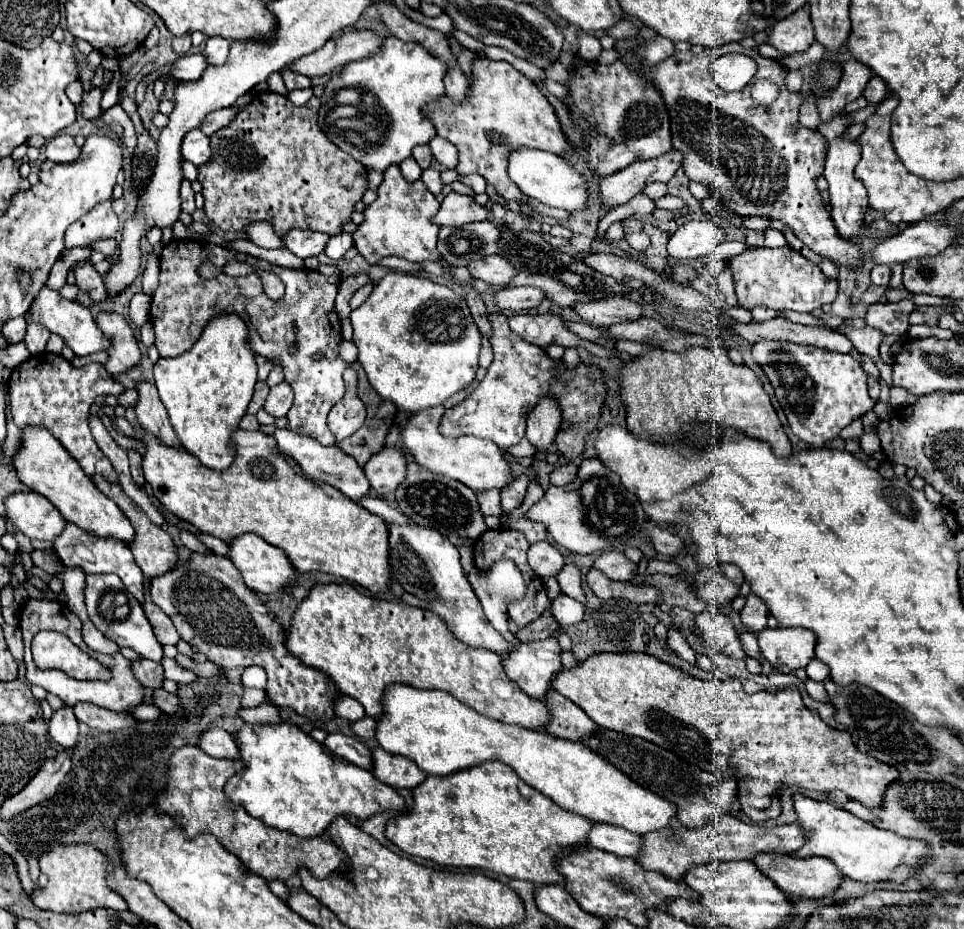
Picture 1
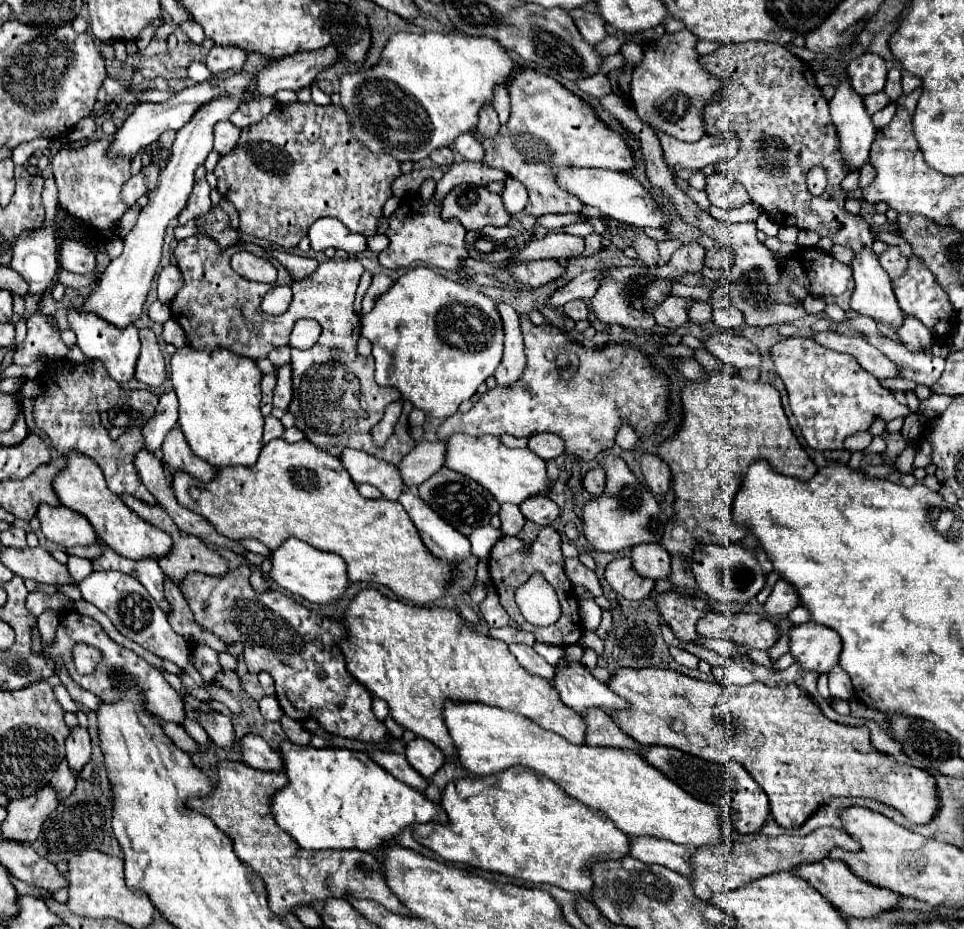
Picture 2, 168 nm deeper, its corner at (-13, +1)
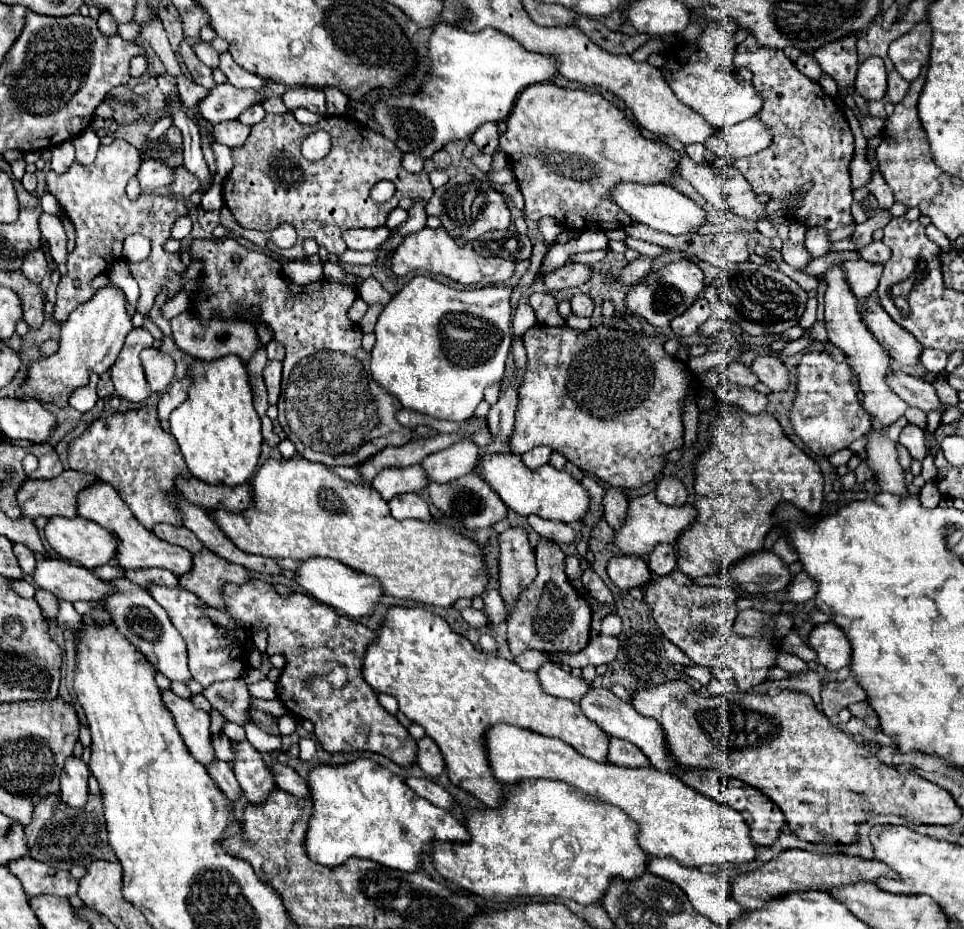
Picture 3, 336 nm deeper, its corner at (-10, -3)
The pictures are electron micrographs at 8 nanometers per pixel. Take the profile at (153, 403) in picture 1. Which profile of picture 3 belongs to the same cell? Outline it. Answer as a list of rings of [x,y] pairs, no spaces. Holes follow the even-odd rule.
[[[196,476],[190,478],[178,478],[176,480],[176,488],[180,490],[182,496],[188,496],[188,500],[192,500],[192,504],[200,504],[204,510],[212,510],[212,508],[224,508],[224,510],[232,510],[232,512],[240,512],[246,506],[250,506],[250,486],[212,486],[206,484],[202,480],[198,480]]]

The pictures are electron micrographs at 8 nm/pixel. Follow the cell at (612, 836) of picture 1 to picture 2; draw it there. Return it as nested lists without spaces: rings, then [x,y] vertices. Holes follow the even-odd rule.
[[[637,836],[637,838],[631,838],[629,854],[633,858],[639,858],[641,862],[661,864],[683,876],[691,876],[691,872],[693,872],[689,848],[675,844],[675,842],[657,840],[657,838],[649,838],[649,836]]]

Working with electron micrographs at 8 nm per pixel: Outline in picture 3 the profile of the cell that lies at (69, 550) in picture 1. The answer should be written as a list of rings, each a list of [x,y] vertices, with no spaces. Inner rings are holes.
[[[148,584],[150,596],[168,612],[172,624],[176,630],[182,634],[186,648],[188,648],[188,666],[190,674],[196,682],[200,682],[204,688],[218,682],[218,680],[234,680],[240,678],[242,670],[246,668],[246,650],[240,646],[228,646],[224,640],[224,628],[214,626],[214,622],[202,612],[202,600],[198,596],[192,596],[190,592],[184,592],[184,588],[172,588],[166,590],[164,586],[158,584]]]

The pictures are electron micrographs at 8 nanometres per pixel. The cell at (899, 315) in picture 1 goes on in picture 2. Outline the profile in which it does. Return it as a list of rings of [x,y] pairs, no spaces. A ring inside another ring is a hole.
[[[907,316],[903,320],[903,328],[897,332],[897,338],[899,338],[899,342],[903,342],[913,352],[929,350],[935,344],[935,338],[931,336],[931,332],[927,332],[927,328],[923,324],[919,324]]]

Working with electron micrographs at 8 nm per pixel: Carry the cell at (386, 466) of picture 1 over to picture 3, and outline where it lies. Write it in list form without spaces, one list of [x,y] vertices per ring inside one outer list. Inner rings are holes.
[[[460,442],[426,456],[426,460],[422,460],[420,466],[424,468],[424,474],[430,482],[434,480],[438,484],[444,484],[448,480],[456,480],[460,476],[470,474],[476,466],[478,454],[480,448],[474,442]]]

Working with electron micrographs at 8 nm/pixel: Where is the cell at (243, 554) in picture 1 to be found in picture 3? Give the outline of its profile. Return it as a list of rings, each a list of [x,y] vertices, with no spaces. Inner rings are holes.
[[[320,556],[300,562],[300,566],[294,570],[294,584],[300,586],[314,600],[318,600],[318,602],[322,602],[322,604],[326,604],[326,606],[330,606],[354,620],[368,616],[372,606],[376,604],[376,600],[382,594],[378,580],[374,580],[372,576],[364,576],[364,574],[344,566],[338,560],[320,558]]]

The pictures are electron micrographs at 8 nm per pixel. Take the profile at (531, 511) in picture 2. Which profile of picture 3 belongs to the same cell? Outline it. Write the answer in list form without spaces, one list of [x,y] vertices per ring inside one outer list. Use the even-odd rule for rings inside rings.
[[[532,514],[532,516],[528,516],[528,524],[530,524],[540,536],[550,538],[550,540],[554,540],[554,542],[572,542],[572,540],[576,538],[574,530],[572,530],[568,524],[558,522],[558,520],[546,520],[546,518],[542,518],[542,516]]]

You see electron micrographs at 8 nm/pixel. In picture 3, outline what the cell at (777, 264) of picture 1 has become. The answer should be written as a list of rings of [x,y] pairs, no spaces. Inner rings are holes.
[[[866,260],[856,262],[842,262],[840,270],[844,272],[844,278],[856,298],[866,298],[876,290],[876,284],[882,276],[880,264],[868,264]]]

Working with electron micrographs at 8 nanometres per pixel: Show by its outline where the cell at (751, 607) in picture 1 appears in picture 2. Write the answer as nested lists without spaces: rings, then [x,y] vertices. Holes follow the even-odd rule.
[[[783,578],[777,580],[773,594],[769,596],[769,600],[765,602],[765,612],[769,616],[779,616],[779,614],[789,614],[795,606],[799,606],[799,594],[795,592],[795,588],[791,588]]]

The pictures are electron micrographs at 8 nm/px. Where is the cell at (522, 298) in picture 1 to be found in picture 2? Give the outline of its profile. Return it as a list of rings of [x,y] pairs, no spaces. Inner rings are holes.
[[[591,270],[591,272],[583,272],[577,278],[573,278],[567,286],[559,288],[547,302],[551,306],[563,306],[569,300],[581,298],[581,300],[591,300],[591,296],[595,296],[599,284],[601,284],[601,270]]]

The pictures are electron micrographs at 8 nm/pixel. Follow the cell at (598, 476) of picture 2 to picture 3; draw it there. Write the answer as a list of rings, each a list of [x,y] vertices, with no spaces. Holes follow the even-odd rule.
[[[612,486],[606,488],[602,504],[604,504],[604,520],[610,524],[610,528],[620,528],[626,516],[626,508],[628,508],[628,500],[624,492]]]

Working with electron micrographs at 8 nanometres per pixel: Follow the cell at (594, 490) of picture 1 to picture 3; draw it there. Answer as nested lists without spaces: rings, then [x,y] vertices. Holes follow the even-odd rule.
[[[650,492],[646,496],[636,496],[636,498],[628,500],[626,520],[618,530],[614,530],[612,540],[622,554],[644,556],[644,554],[652,552],[652,548],[662,544],[662,542],[676,542],[678,534],[690,524],[690,520],[694,520],[694,516],[696,514],[694,514],[694,508],[690,504],[680,506],[680,508],[678,506],[666,506],[654,498],[654,492]]]

